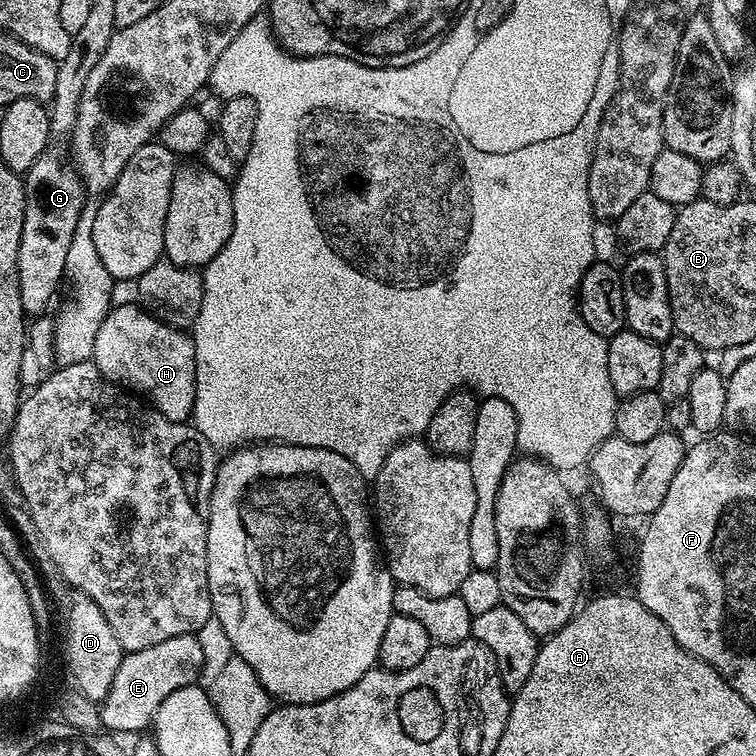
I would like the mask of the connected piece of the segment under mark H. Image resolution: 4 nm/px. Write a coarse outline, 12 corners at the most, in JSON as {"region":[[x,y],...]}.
{"region":[[113,307],[91,363],[182,424],[196,397],[187,331]]}

